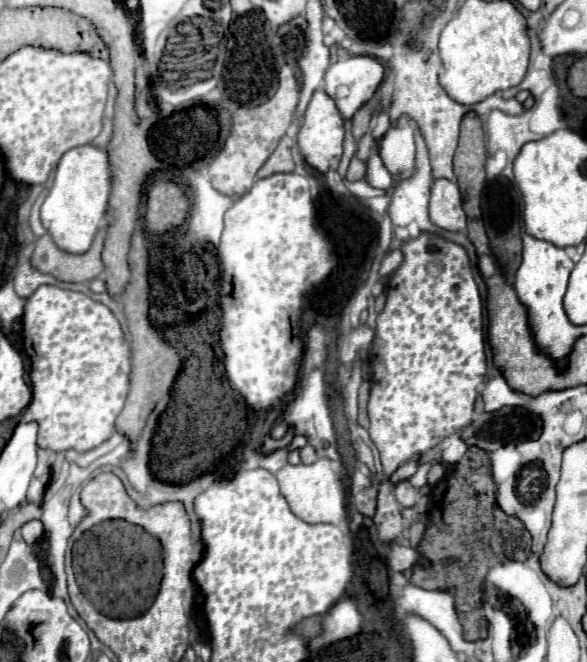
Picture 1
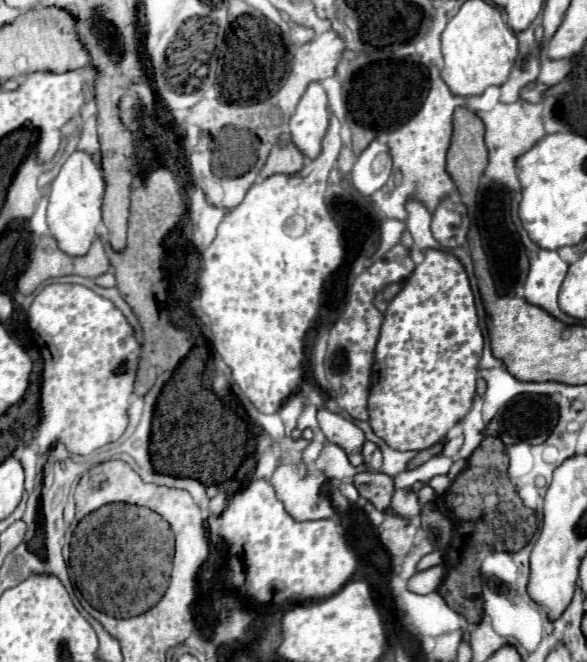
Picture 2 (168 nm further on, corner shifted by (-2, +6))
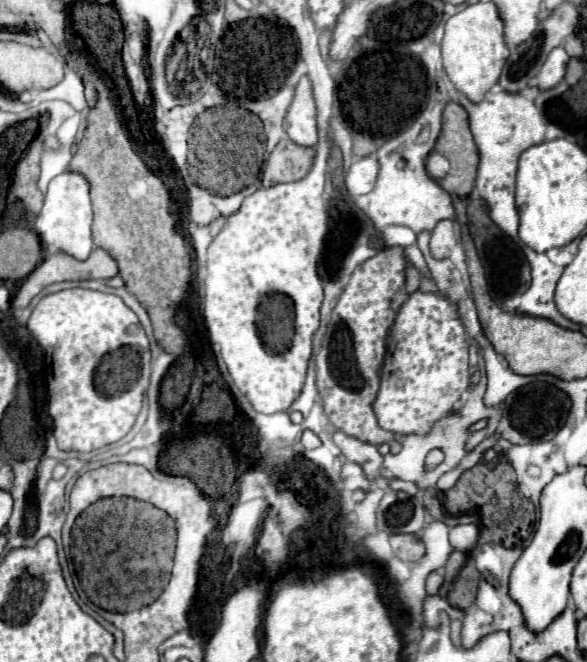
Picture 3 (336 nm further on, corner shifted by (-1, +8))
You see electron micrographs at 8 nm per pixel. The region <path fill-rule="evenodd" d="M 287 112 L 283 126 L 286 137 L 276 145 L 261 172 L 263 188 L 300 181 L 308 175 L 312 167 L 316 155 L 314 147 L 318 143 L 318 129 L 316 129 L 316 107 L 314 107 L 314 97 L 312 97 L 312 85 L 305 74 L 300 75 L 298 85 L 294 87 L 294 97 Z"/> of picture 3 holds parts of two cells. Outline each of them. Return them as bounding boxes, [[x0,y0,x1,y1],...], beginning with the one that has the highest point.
[[283,74,317,147],[261,138,316,188]]

